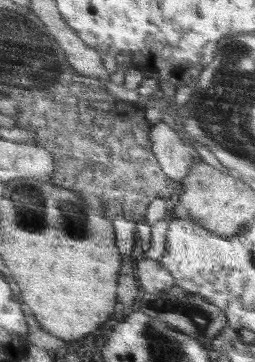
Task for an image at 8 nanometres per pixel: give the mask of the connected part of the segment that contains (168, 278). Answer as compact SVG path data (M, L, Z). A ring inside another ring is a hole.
M141 260L137 270L143 292L160 293L177 286L176 277L160 260Z

